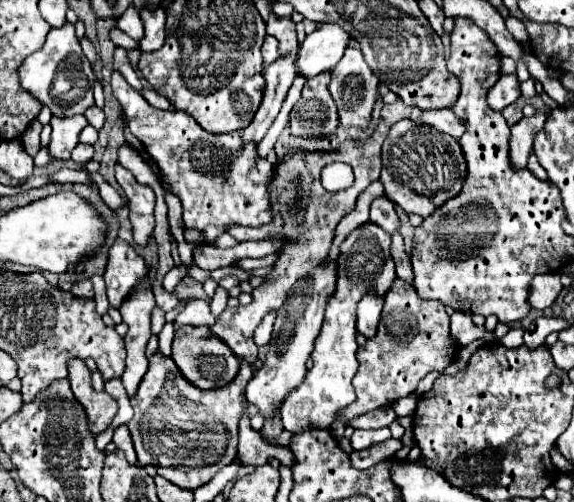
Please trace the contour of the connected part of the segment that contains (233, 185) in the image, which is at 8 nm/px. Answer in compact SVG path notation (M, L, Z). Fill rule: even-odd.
M112 73L110 83L124 109L130 133L156 163L166 189L182 201L184 227L200 231L204 235L204 245L214 245L217 237L226 233L230 225L262 227L272 221L268 193L272 165L258 155L256 143L242 143L238 131L226 135L208 133L184 111L154 109L120 73ZM220 169L230 169L222 181Z

